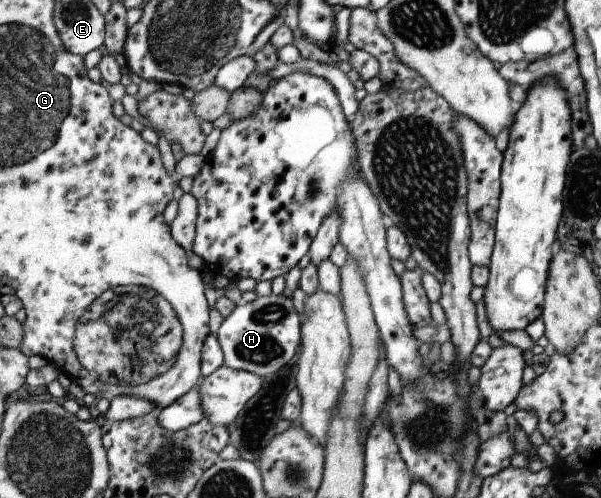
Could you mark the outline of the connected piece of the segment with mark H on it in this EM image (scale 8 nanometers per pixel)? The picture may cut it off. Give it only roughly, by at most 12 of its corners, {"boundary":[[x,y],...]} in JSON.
{"boundary":[[282,294],[236,306],[215,336],[226,366],[263,378],[298,352]]}

